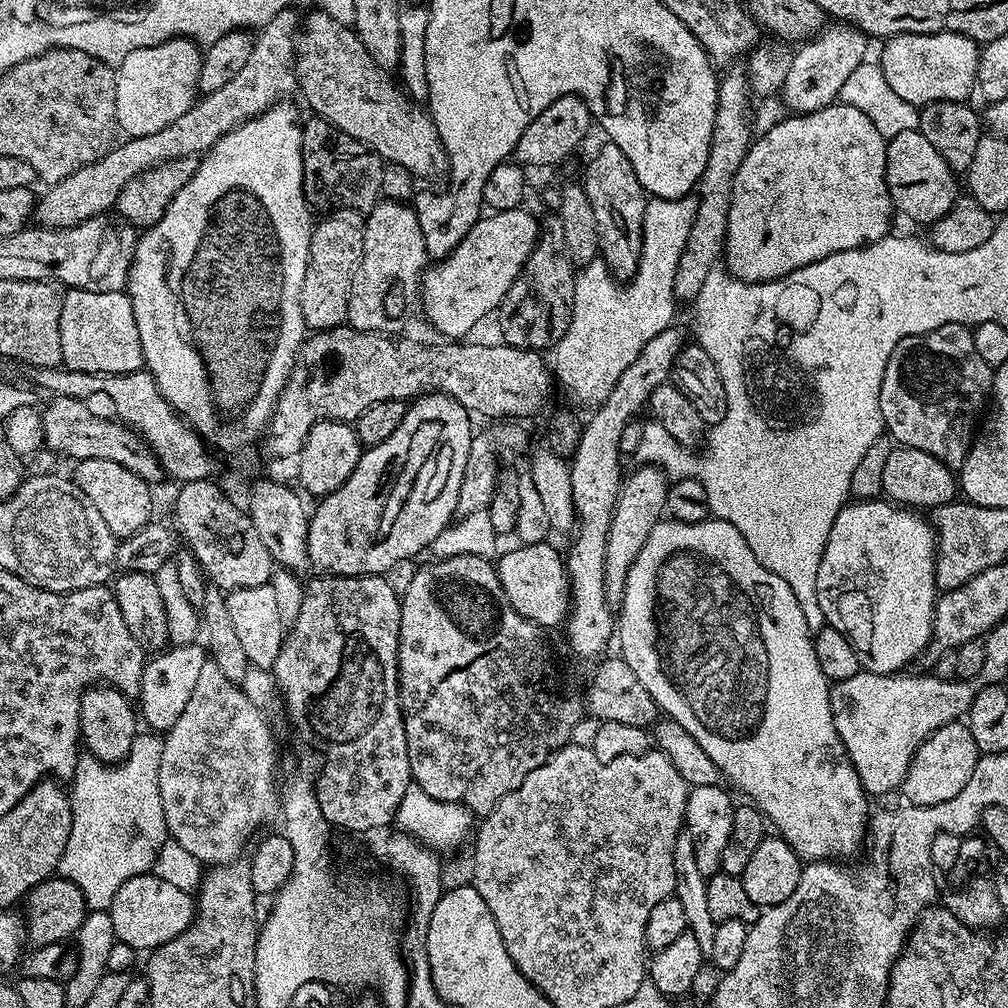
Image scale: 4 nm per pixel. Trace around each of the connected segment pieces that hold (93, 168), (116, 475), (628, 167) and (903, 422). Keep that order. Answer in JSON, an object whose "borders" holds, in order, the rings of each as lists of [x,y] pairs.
{"borders":[[[[284,8],[270,22],[255,33],[254,50],[246,66],[242,66],[231,82],[214,90],[209,96],[201,95],[182,118],[154,130],[154,134],[133,136],[125,144],[117,143],[102,158],[74,171],[62,182],[51,185],[45,196],[37,199],[34,220],[42,228],[69,228],[95,216],[105,215],[115,205],[118,194],[136,176],[166,164],[169,160],[183,160],[185,156],[199,157],[213,148],[227,132],[239,128],[247,120],[261,116],[273,104],[279,104],[291,92],[297,91],[296,83],[296,16],[292,8]]],[[[90,458],[79,461],[75,465],[75,484],[86,497],[94,502],[96,509],[102,514],[103,521],[117,538],[123,538],[142,530],[153,519],[152,492],[148,489],[149,481],[139,472],[132,472],[113,460]]],[[[604,142],[589,158],[582,183],[590,198],[590,206],[594,209],[594,218],[598,222],[598,242],[604,265],[617,281],[627,282],[636,275],[644,245],[646,193],[638,182],[638,174],[634,174],[630,158],[626,158],[626,154],[622,154],[616,144]]],[[[962,324],[938,326],[926,334],[922,334],[921,336],[911,336],[902,342],[898,342],[898,346],[894,346],[894,354],[890,354],[890,362],[886,362],[886,370],[884,371],[882,386],[880,387],[880,409],[882,410],[882,418],[884,419],[887,435],[891,436],[897,445],[905,448],[913,448],[914,450],[926,450],[926,454],[934,454],[934,458],[941,460],[941,462],[948,468],[959,470],[964,464],[966,454],[972,449],[972,442],[974,433],[978,428],[978,421],[981,419],[982,413],[989,403],[992,390],[993,371],[993,368],[991,368],[989,364],[982,362],[982,357],[978,354],[978,349],[974,347],[972,328]]]]}

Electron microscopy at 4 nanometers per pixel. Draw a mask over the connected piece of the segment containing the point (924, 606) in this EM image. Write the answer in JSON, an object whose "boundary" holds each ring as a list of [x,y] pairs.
{"boundary":[[[887,499],[856,500],[845,503],[844,509],[834,518],[834,526],[830,526],[830,538],[826,542],[826,550],[822,554],[822,562],[818,562],[818,606],[822,606],[827,627],[846,634],[846,638],[854,646],[858,654],[858,662],[861,669],[874,674],[891,676],[899,673],[919,652],[927,649],[928,642],[932,638],[932,619],[936,609],[938,589],[936,587],[936,534],[927,519],[924,520],[913,509],[907,506],[897,506]]]}

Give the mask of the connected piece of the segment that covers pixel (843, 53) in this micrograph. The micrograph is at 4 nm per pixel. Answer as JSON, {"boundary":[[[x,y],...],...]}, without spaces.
{"boundary":[[[836,22],[825,27],[813,40],[805,40],[797,52],[791,53],[792,61],[786,70],[786,82],[782,89],[782,101],[789,113],[822,110],[827,104],[837,103],[846,78],[866,60],[869,55],[869,37],[859,28],[847,23]]]}

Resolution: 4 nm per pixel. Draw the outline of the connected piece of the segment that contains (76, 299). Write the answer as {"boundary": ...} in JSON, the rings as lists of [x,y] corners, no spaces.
{"boundary":[[[67,289],[63,293],[60,333],[63,367],[69,372],[121,376],[145,367],[142,338],[134,318],[132,300],[124,292]]]}

